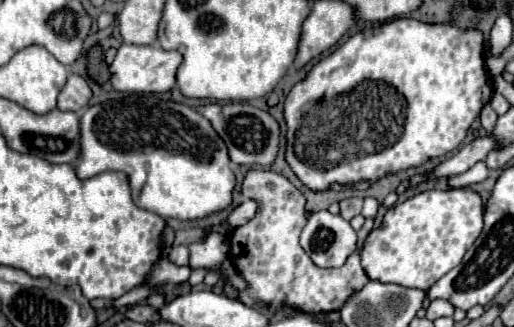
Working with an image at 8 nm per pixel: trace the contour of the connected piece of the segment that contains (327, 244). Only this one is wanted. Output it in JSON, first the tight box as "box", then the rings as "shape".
{"box":[300,211,358,267],"shape":[[[316,211],[300,233],[300,245],[318,267],[340,267],[356,249],[358,235],[352,225],[330,211]]]}

